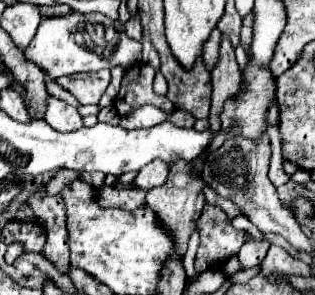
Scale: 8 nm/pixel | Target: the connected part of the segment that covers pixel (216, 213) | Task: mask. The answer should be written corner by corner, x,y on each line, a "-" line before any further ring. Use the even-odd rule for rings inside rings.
205,204
203,214
197,220
197,228
201,232
201,244
195,258
197,274
223,264
243,246
245,234
241,230
235,230
227,214
217,206

